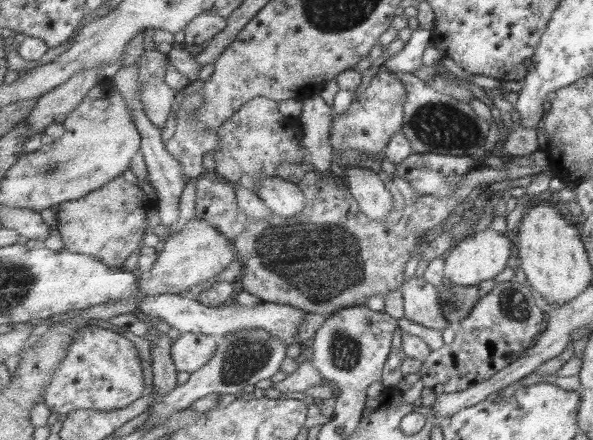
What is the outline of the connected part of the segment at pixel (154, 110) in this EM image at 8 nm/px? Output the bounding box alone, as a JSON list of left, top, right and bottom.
[141,77,176,130]

